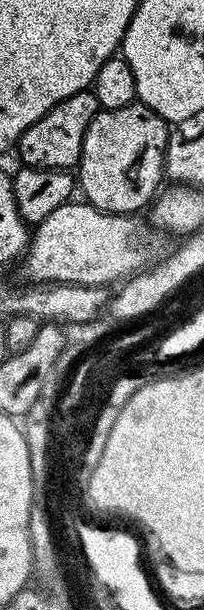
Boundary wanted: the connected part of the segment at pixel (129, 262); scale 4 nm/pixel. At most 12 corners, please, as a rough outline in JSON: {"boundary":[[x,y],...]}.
{"boundary":[[83,200],[22,259],[36,284],[107,287],[156,258],[153,227]]}

